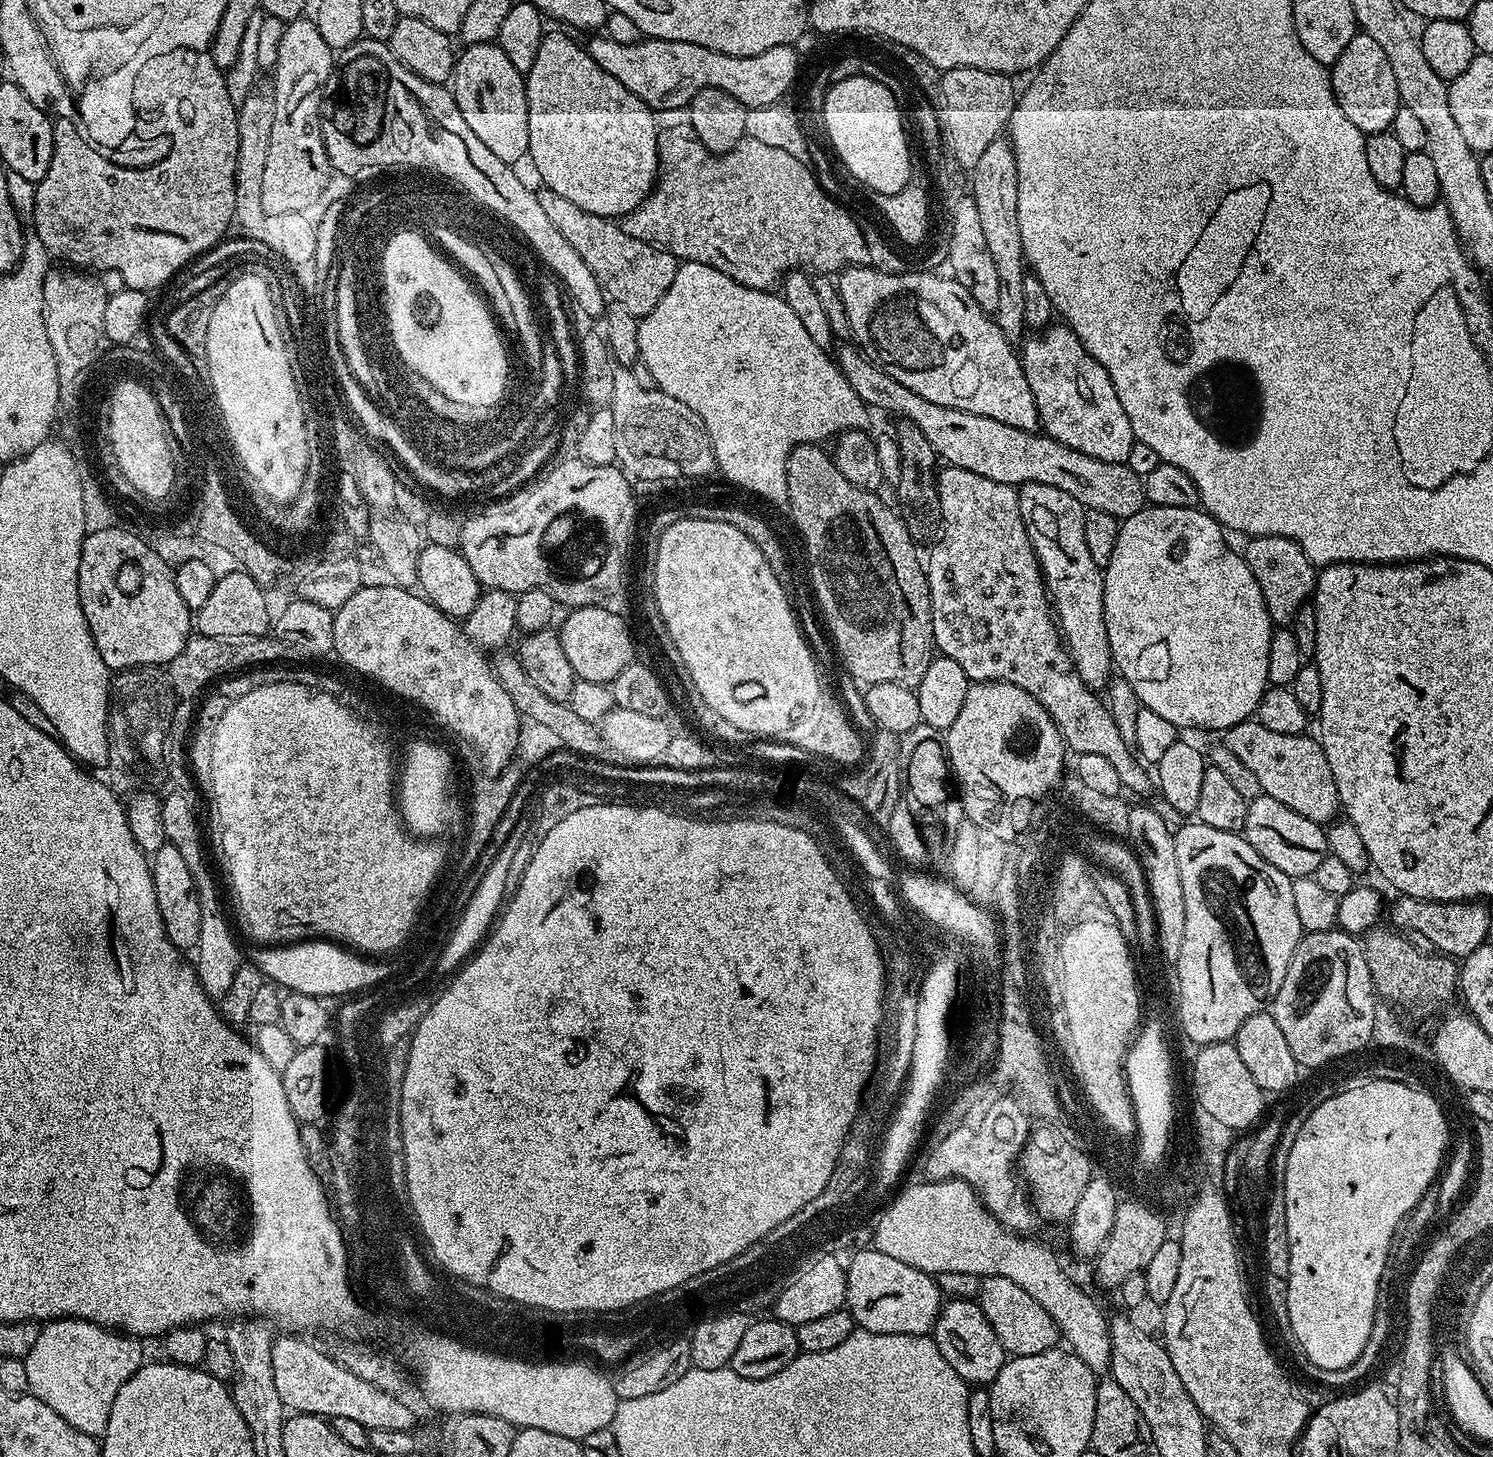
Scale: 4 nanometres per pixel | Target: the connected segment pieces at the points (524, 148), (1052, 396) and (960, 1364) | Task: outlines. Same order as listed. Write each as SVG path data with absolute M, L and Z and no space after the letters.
M499 43L491 44L470 44L467 45L456 57L456 66L454 75L450 81L451 87L454 89L454 95L458 102L458 110L462 110L462 118L466 118L466 126L470 126L470 130L474 130L474 134L478 134L478 138L491 150L498 158L502 158L502 162L513 166L519 165L519 160L522 161L528 154L528 143L530 142L530 122L528 121L528 89L526 87L525 73L514 70L514 65L510 63L510 58L506 58L506 54L501 50Z
M1063 322L1053 323L1029 335L1022 347L1024 373L1038 406L1040 428L1058 442L1090 454L1090 458L1119 464L1128 461L1134 446L1130 418L1118 402L1110 374L1084 349L1072 329Z
M949 1299L941 1307L930 1335L938 1350L942 1350L942 1358L946 1358L946 1362L950 1362L950 1366L954 1366L954 1370L958 1370L958 1374L969 1385L990 1386L994 1378L998 1378L998 1370L1002 1370L1006 1353L975 1299Z

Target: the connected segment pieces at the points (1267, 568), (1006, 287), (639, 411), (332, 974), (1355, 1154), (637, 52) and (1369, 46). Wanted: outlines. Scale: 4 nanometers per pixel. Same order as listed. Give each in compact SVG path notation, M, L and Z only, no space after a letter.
M1254 536L1247 543L1242 548L1242 555L1250 566L1250 574L1254 574L1254 582L1258 582L1258 590L1262 590L1269 618L1276 626L1291 625L1294 614L1298 614L1300 607L1313 599L1317 565L1306 558L1302 546L1289 536Z
M1001 136L990 142L985 153L971 169L970 176L970 186L976 192L976 201L980 208L978 219L986 238L986 247L990 250L990 258L994 258L994 267L998 270L998 306L994 319L1008 340L1020 342L1026 336L1022 302L1026 261L1022 230L1018 230L1017 160L1014 158L1011 141Z
M631 367L614 370L614 392L610 405L614 414L615 463L629 477L637 481L692 480L695 476L708 476L717 471L716 455L710 434L686 406L659 390L642 390L634 379Z
M307 940L287 945L260 946L252 954L255 966L271 983L298 993L311 996L334 995L337 998L351 996L354 990L368 988L368 982L374 982L391 971L392 965L375 962L364 957L348 956L341 945L333 941Z
M1400 1078L1392 1081L1376 1080L1368 1084L1368 1088L1356 1088L1346 1090L1345 1093L1333 1091L1330 1096L1324 1096L1320 1104L1306 1118L1306 1126L1298 1134L1294 1141L1294 1147L1290 1149L1290 1159L1286 1162L1285 1178L1285 1202L1286 1202L1286 1234L1290 1238L1290 1256L1286 1263L1286 1279L1288 1282L1288 1314L1290 1326L1293 1328L1291 1339L1300 1343L1304 1356L1313 1364L1313 1369L1322 1372L1342 1372L1346 1366L1360 1357L1366 1342L1370 1338L1372 1323L1377 1316L1375 1300L1382 1296L1382 1292L1376 1289L1376 1264L1389 1267L1384 1260L1384 1232L1398 1232L1400 1212L1408 1208L1409 1202L1419 1205L1429 1188L1424 1184L1424 1176L1433 1181L1437 1179L1438 1168L1436 1164L1443 1165L1446 1160L1446 1148L1444 1152L1444 1112L1440 1104L1428 1092L1420 1088L1411 1088L1403 1084Z
M596 34L589 40L592 41L587 41L586 47L590 58L594 58L594 62L598 62L598 66L602 66L606 74L610 74L610 78L618 78L618 82L622 82L622 86L626 86L630 94L634 94L657 113L668 112L671 108L687 109L694 94L698 94L698 90L707 88L726 90L726 94L734 94L734 98L738 98L738 102L742 102L747 109L765 107L776 101L783 101L785 99L783 96L791 90L802 64L801 57L797 56L795 47L790 44L774 46L770 50L762 50L762 54L753 56L735 56L710 50L706 46L694 46L694 42L641 38L636 44L622 44L614 42L607 34Z
M1361 30L1357 31L1356 36L1350 38L1350 46L1346 46L1346 50L1342 50L1340 57L1331 64L1330 71L1334 98L1338 98L1338 106L1342 106L1342 114L1346 114L1346 118L1350 118L1350 122L1354 122L1354 126L1358 126L1360 132L1371 134L1373 132L1387 132L1391 129L1394 118L1402 106L1398 85L1394 80L1390 59L1386 58L1384 49L1378 46L1369 34Z

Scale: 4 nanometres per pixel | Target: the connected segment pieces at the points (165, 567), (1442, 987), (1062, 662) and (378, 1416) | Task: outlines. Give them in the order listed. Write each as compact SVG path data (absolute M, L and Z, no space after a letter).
M122 527L98 530L85 535L84 545L82 546L82 558L78 566L78 598L82 602L82 614L86 614L86 626L90 626L90 634L94 638L94 646L98 646L98 654L102 654L102 662L106 662L106 666L110 670L167 666L180 653L182 646L186 646L189 636L193 635L194 632L194 616L179 592L173 565L160 558L149 546L143 535L135 532L127 533Z
M1374 926L1370 931L1363 933L1362 943L1366 962L1370 966L1372 975L1373 989L1381 1001L1389 1000L1392 1004L1397 1004L1398 1009L1404 1012L1409 1008L1416 1008L1417 1012L1431 1011L1431 1008L1437 1006L1449 1006L1453 1003L1452 999L1457 999L1458 989L1460 986L1460 970L1457 961L1453 957L1437 954L1433 952L1423 952L1415 949L1407 941L1404 934L1393 930L1391 927Z
M944 466L939 469L936 477L936 493L940 499L942 531L935 543L931 545L930 551L932 553L926 556L928 589L932 599L932 638L935 647L943 655L950 657L954 662L958 662L958 666L962 666L962 670L966 670L969 681L1001 680L1029 692L1048 711L1050 718L1054 718L1065 745L1071 751L1073 748L1073 753L1099 754L1101 758L1107 758L1114 765L1114 770L1118 773L1118 782L1125 793L1133 792L1136 796L1144 796L1148 791L1153 791L1154 780L1150 775L1149 769L1142 763L1133 746L1127 745L1125 739L1121 737L1121 732L1114 724L1107 703L1093 689L1088 688L1086 682L1082 682L1078 670L1073 666L1070 657L1068 657L1068 649L1064 647L1064 642L1060 638L1060 630L1056 627L1056 622L1052 615L1052 606L1048 602L1048 592L1044 588L1044 575L1040 572L1040 563L1036 557L1036 552L1032 548L1026 526L1022 522L1019 491L1013 485L994 482L991 478L982 478L982 474L970 474L970 470Z
M280 1334L272 1342L274 1386L285 1409L292 1414L350 1418L368 1430L406 1430L417 1427L412 1408L397 1393L378 1390L374 1382L365 1382L358 1374L350 1374L327 1351L315 1348L308 1338L296 1334Z

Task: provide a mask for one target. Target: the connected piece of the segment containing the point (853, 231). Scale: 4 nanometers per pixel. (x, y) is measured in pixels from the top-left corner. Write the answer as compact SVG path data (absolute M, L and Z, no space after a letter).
M687 122L661 127L656 153L660 162L652 195L618 220L630 238L663 248L674 254L677 261L714 266L714 270L722 270L734 282L759 292L775 289L785 274L796 269L836 274L869 263L866 238L858 219L821 188L815 171L803 159L749 138L740 140L729 152L717 154L702 146L698 134L694 134Z

